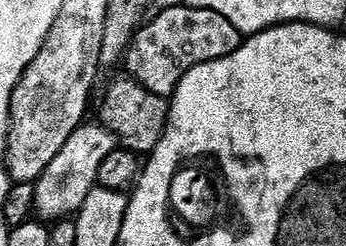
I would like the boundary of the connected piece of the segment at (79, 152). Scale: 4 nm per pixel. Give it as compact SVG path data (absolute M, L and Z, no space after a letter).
M85 121L73 135L66 140L65 146L50 161L34 183L36 189L36 210L41 219L64 218L79 214L82 204L86 204L86 196L98 185L98 168L102 168L102 160L110 156L110 152L118 149L118 139L114 131L99 121Z

